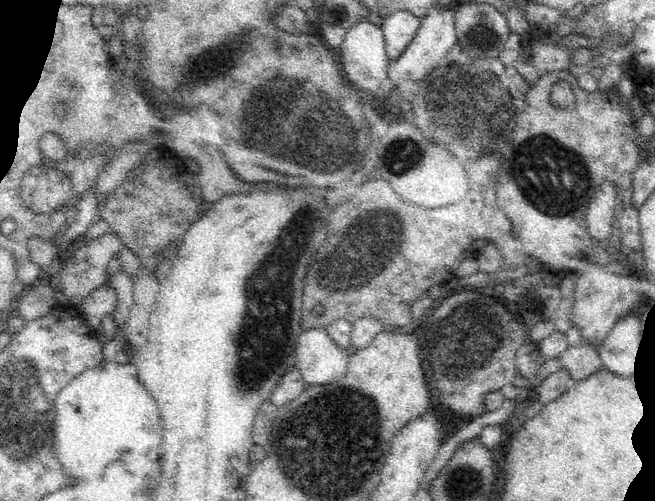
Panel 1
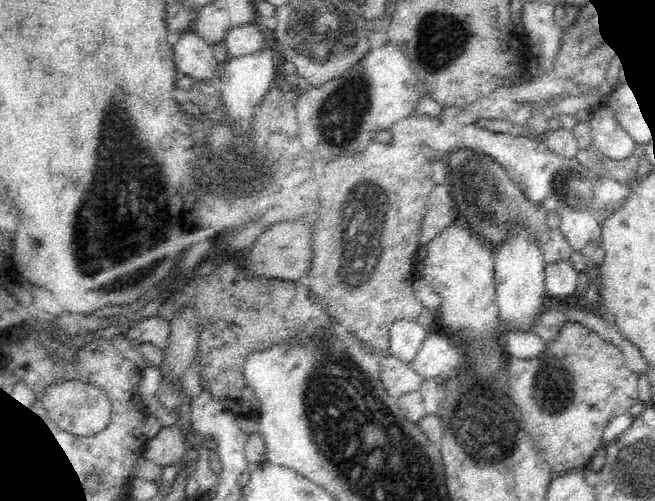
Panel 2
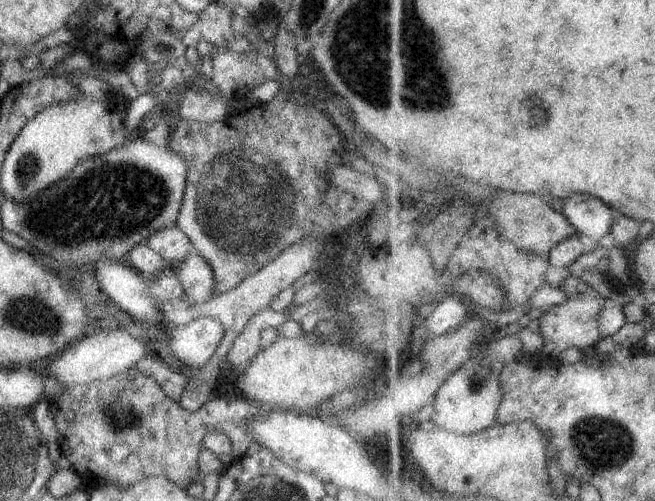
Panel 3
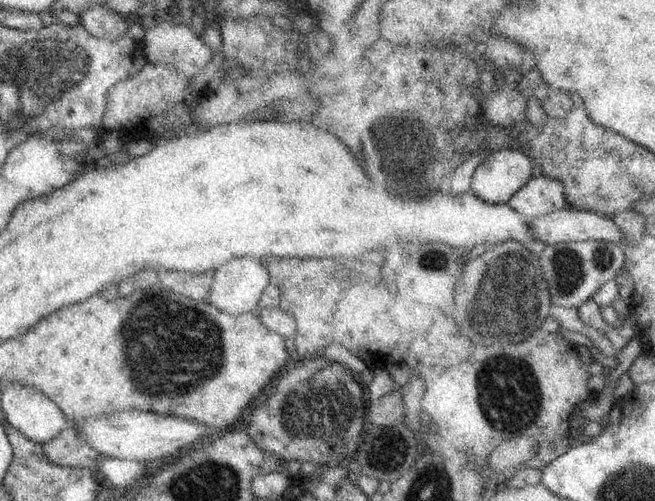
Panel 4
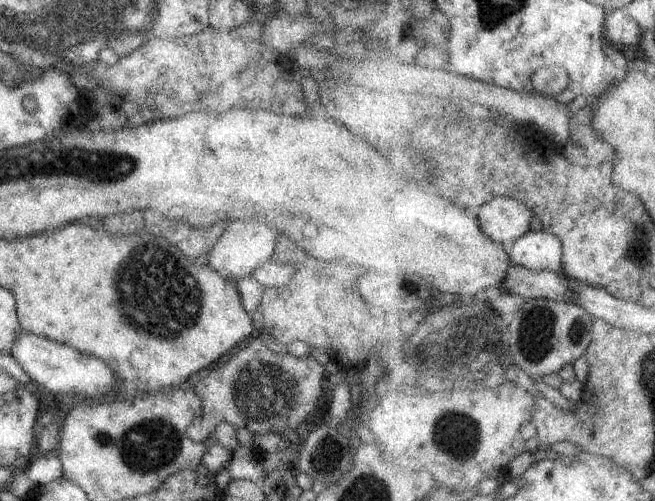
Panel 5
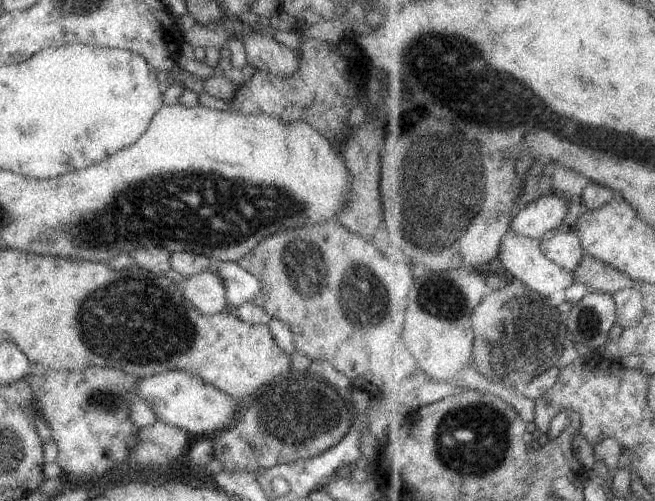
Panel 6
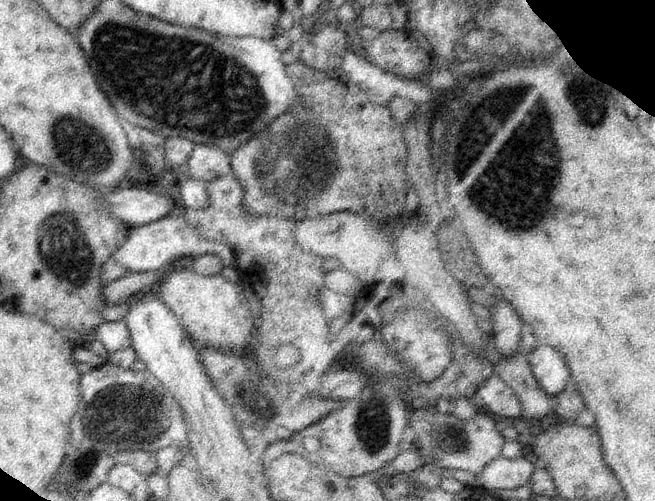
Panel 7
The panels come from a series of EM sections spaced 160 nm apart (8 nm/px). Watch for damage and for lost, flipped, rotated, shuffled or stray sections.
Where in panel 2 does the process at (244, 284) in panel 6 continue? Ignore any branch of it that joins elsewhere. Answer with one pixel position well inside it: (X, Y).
(405, 336)

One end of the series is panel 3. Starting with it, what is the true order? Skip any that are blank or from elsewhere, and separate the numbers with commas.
3, 7, 2, 6, 1, 4, 5

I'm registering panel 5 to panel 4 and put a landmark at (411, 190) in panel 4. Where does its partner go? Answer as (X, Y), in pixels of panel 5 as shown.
(424, 213)

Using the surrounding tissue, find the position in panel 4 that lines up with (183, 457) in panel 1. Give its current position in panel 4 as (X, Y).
(76, 243)

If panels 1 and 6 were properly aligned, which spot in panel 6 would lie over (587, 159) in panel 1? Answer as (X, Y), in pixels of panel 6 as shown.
(498, 467)

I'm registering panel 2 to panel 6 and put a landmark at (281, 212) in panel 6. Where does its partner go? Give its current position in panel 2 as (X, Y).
(311, 309)

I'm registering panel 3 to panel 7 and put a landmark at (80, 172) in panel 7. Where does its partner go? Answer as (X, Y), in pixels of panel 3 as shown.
(84, 341)

